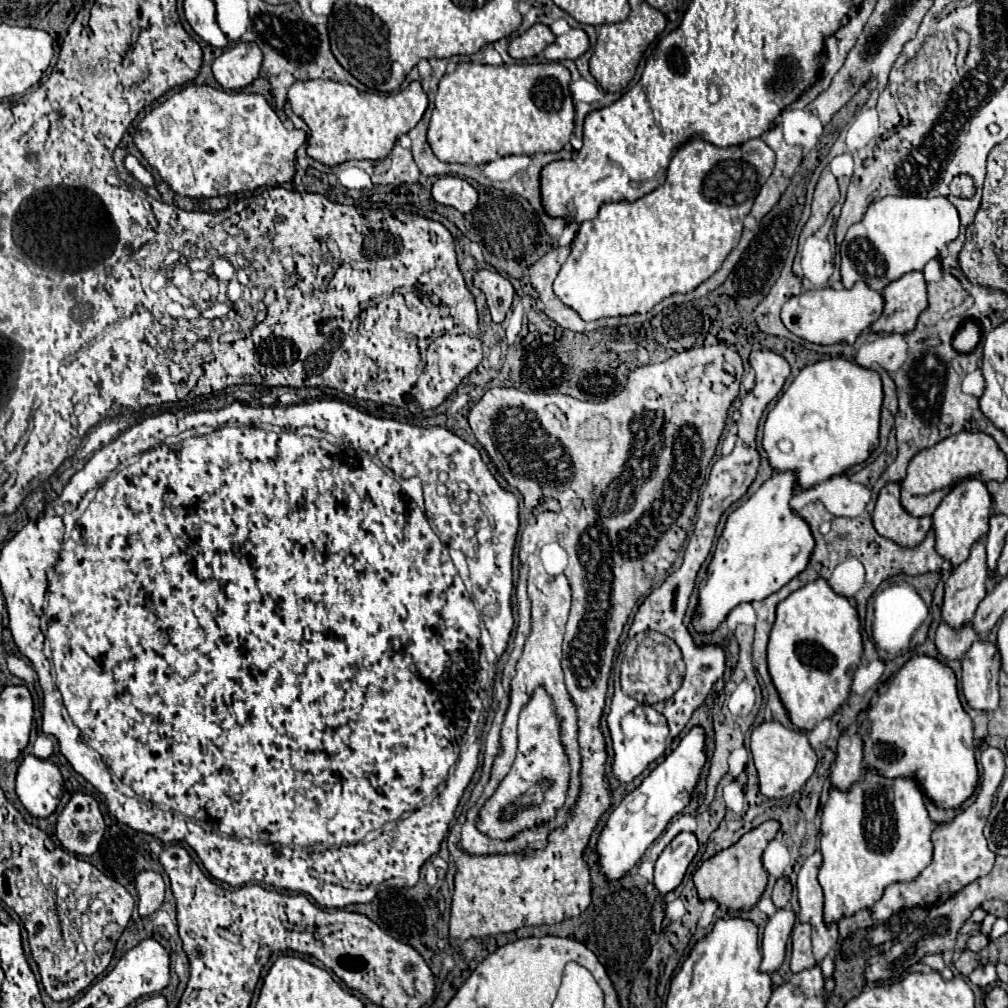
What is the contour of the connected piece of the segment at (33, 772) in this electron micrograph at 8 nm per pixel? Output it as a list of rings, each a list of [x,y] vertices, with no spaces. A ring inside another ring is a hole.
[[[26,754],[18,766],[16,794],[30,814],[40,818],[50,816],[62,794],[62,774],[58,766],[50,758]],[[54,786],[58,786],[58,796],[52,794]]]

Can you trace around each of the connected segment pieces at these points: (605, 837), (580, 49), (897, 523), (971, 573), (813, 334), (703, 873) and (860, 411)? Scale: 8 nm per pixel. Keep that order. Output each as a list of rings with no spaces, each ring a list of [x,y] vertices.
[[[692,726],[680,744],[664,758],[664,762],[658,764],[642,780],[642,784],[620,802],[618,808],[614,808],[598,840],[600,864],[608,880],[618,880],[624,876],[644,856],[646,848],[664,832],[668,822],[688,806],[706,764],[704,738],[704,728]]]
[[[570,28],[566,34],[558,36],[550,46],[546,46],[544,56],[550,62],[576,60],[588,50],[588,36],[582,28]]]
[[[886,484],[876,502],[874,510],[874,528],[880,536],[902,544],[902,548],[916,548],[928,534],[932,518],[914,518],[900,504],[900,484]]]
[[[976,542],[970,558],[952,570],[944,586],[942,620],[950,624],[950,628],[962,628],[962,624],[972,622],[980,600],[986,596],[986,580],[988,570],[984,542]]]
[[[864,280],[856,282],[850,290],[834,290],[834,288],[816,288],[798,296],[792,296],[782,308],[784,326],[796,336],[814,342],[814,344],[836,344],[848,342],[854,344],[860,332],[868,330],[874,320],[882,314],[884,300],[882,294],[872,290]]]
[[[764,822],[758,828],[754,828],[752,832],[744,834],[728,850],[722,850],[714,858],[706,860],[694,874],[694,886],[698,890],[698,898],[702,902],[716,900],[720,906],[724,906],[730,912],[752,910],[758,904],[758,900],[766,888],[766,880],[768,880],[768,874],[762,868],[762,852],[768,846],[768,842],[774,840],[778,828],[780,828],[778,822]]]
[[[828,358],[818,360],[800,370],[790,388],[782,394],[776,406],[768,412],[764,424],[764,450],[772,468],[778,470],[796,470],[798,486],[812,486],[824,482],[840,472],[846,472],[850,466],[864,462],[870,452],[878,446],[878,428],[880,428],[880,408],[882,408],[882,380],[878,372],[862,368],[848,358]]]

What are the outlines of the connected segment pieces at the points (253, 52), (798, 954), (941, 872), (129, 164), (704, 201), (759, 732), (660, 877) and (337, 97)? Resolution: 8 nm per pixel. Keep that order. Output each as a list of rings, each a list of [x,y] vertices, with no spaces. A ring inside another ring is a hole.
[[[254,42],[230,44],[212,64],[212,74],[226,90],[242,90],[258,78],[262,50]]]
[[[798,922],[792,930],[792,958],[790,968],[792,972],[800,972],[804,968],[812,968],[816,964],[810,946],[810,924]]]
[[[988,746],[982,752],[980,762],[984,766],[984,780],[982,780],[982,788],[980,788],[980,794],[978,794],[976,802],[972,806],[968,806],[964,812],[960,812],[954,818],[952,824],[938,824],[934,828],[934,832],[932,832],[932,844],[934,844],[932,862],[920,872],[920,876],[914,882],[896,882],[896,884],[888,886],[884,896],[870,908],[874,920],[878,920],[878,918],[884,920],[884,918],[896,914],[902,908],[938,906],[944,900],[948,900],[950,896],[954,896],[960,888],[964,888],[966,884],[986,876],[992,870],[996,854],[988,850],[982,828],[984,828],[984,822],[986,822],[986,818],[990,814],[990,808],[992,808],[992,794],[1000,786],[1004,770],[1006,770],[1004,752],[1000,748]]]
[[[126,156],[124,166],[126,166],[126,170],[128,170],[140,184],[144,184],[144,186],[154,186],[154,184],[156,184],[154,178],[152,178],[152,174],[138,162],[138,158],[134,158],[134,156]]]
[[[692,138],[674,154],[662,186],[636,202],[604,204],[594,220],[580,224],[572,250],[554,280],[554,294],[582,320],[592,322],[610,316],[648,314],[664,298],[692,292],[720,270],[724,258],[738,244],[742,222],[772,170],[772,152],[762,138],[728,148],[716,148],[700,138]]]
[[[770,720],[754,728],[752,732],[752,756],[758,770],[760,792],[766,798],[786,798],[796,794],[806,780],[814,774],[816,754],[808,744],[806,734],[800,730],[786,730],[782,724]]]
[[[680,832],[658,856],[654,866],[654,886],[660,894],[672,892],[684,878],[698,852],[698,840],[692,832]]]
[[[332,80],[294,82],[288,90],[292,112],[300,116],[308,128],[308,156],[326,164],[338,166],[348,160],[378,160],[386,158],[398,136],[412,130],[428,108],[428,98],[420,82],[410,82],[398,94],[360,94],[350,84]]]

